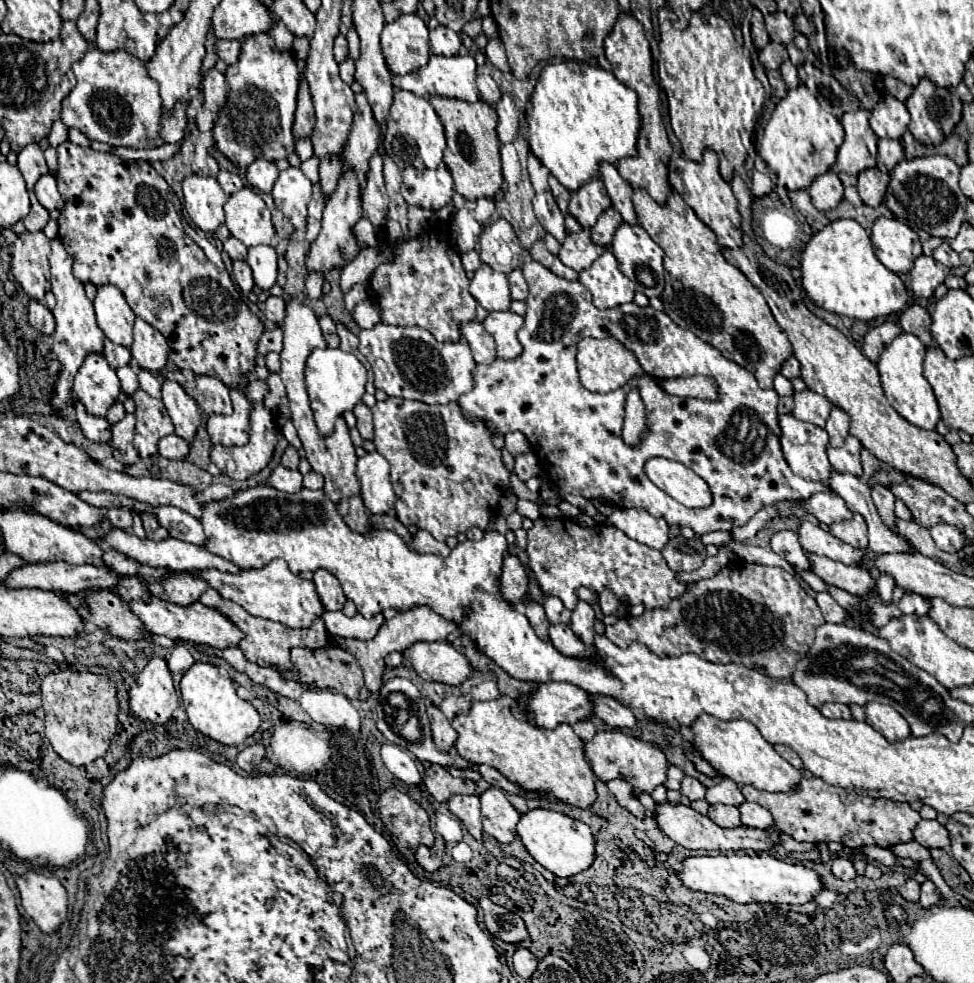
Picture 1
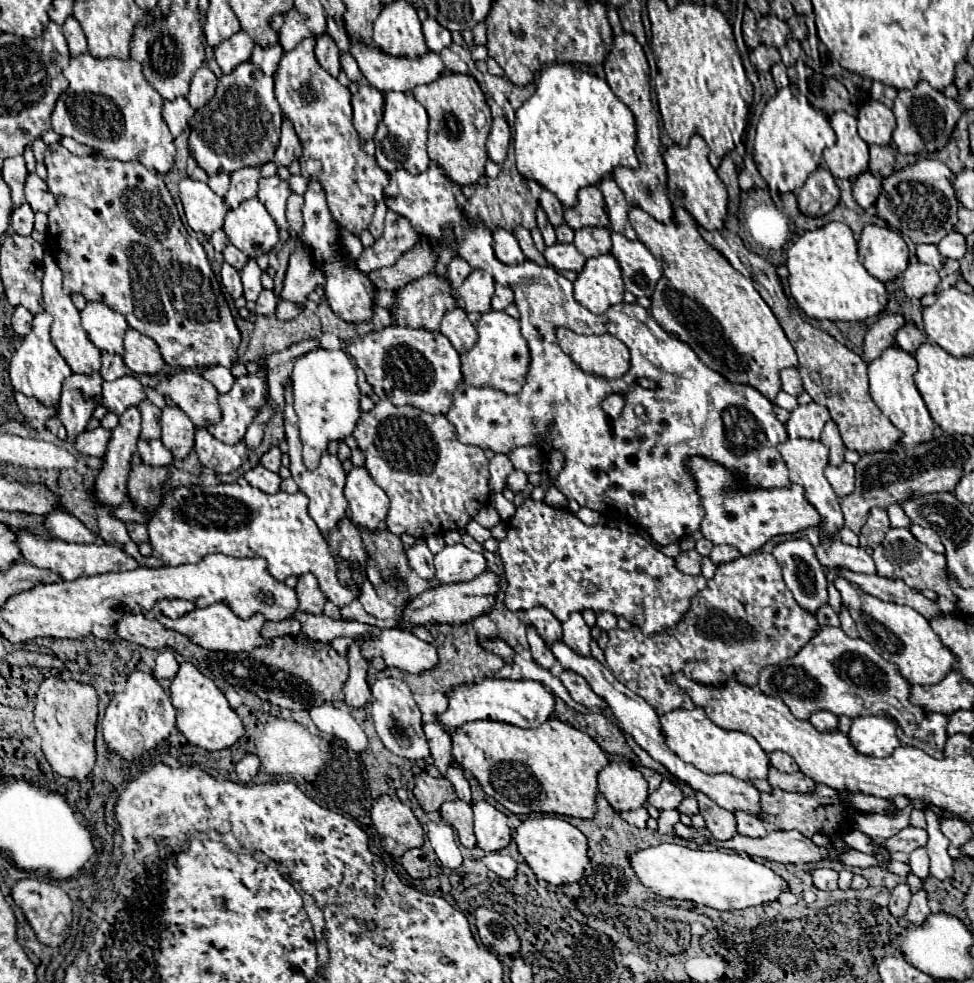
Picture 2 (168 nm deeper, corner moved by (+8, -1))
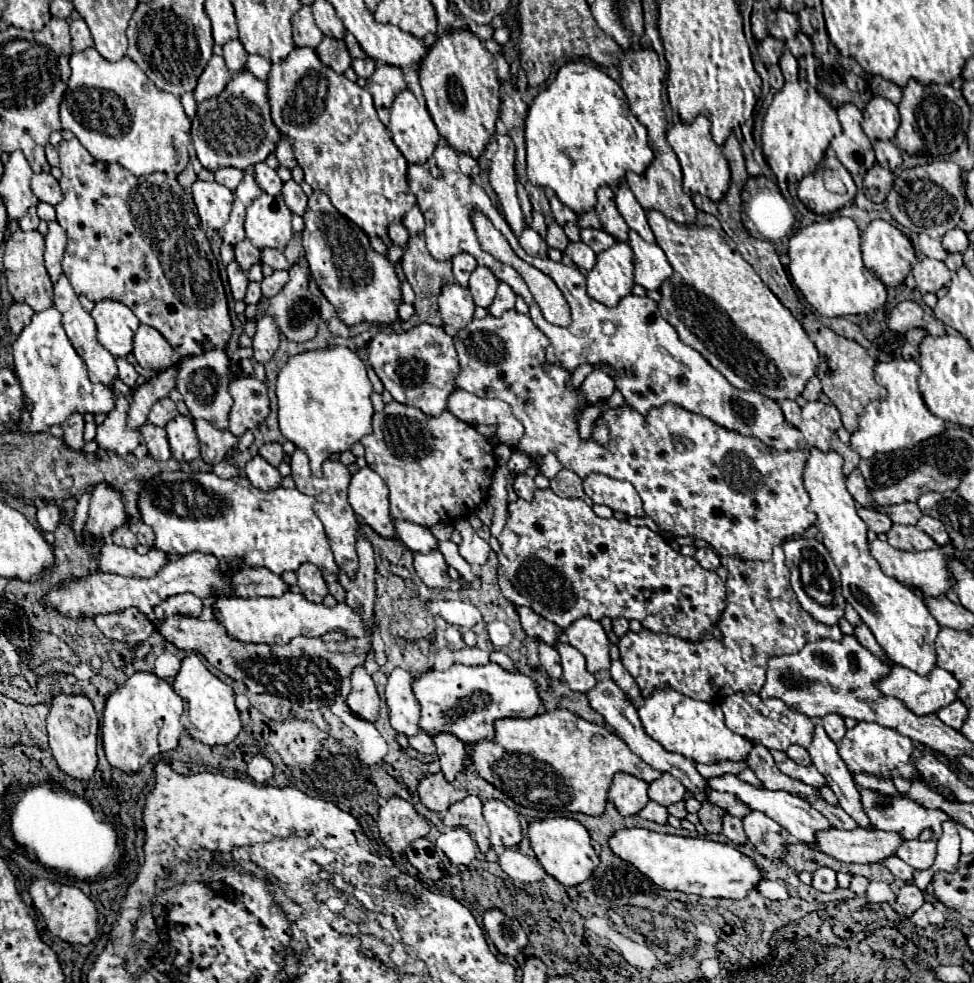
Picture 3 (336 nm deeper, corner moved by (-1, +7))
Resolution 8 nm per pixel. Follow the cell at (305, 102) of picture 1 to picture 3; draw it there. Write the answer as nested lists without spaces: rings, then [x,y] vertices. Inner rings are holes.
[[[282,136],[282,140],[278,142],[276,156],[278,156],[280,166],[284,166],[284,168],[290,168],[292,170],[296,166],[296,158],[294,158],[294,152],[292,152],[292,144],[290,144],[290,140],[286,136]]]

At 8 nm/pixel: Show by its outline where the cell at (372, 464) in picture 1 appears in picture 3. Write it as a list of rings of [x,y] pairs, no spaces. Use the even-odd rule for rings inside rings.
[[[360,468],[352,476],[348,486],[348,504],[354,508],[354,514],[362,524],[368,524],[384,538],[396,538],[390,522],[388,484],[372,468]]]

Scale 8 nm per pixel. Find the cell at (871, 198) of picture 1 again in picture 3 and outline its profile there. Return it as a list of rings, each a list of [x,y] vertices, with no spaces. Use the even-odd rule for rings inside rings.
[[[874,164],[864,176],[864,194],[872,202],[884,202],[894,184],[894,174],[880,164]]]

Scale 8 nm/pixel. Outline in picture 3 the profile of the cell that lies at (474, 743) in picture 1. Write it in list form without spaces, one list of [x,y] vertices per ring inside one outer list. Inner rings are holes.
[[[568,710],[544,712],[532,718],[496,720],[494,730],[496,736],[492,740],[472,744],[472,764],[486,782],[526,808],[600,816],[618,770],[646,782],[654,782],[662,776],[660,770],[640,760],[616,734]]]

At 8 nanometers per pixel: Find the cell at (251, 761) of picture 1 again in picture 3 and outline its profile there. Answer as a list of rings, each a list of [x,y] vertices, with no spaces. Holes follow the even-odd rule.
[[[262,754],[254,756],[254,758],[248,762],[248,776],[250,776],[252,780],[260,782],[260,784],[268,782],[268,780],[272,778],[272,762],[270,762],[266,756],[262,756]]]

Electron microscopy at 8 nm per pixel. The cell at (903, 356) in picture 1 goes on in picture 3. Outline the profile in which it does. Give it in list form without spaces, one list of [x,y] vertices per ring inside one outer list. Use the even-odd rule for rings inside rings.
[[[894,358],[876,364],[876,382],[888,390],[888,398],[882,402],[872,402],[860,416],[860,428],[852,434],[850,446],[862,456],[870,458],[878,452],[894,452],[902,448],[912,448],[914,444],[928,440],[944,430],[944,420],[934,416],[918,390],[920,364],[916,360]]]

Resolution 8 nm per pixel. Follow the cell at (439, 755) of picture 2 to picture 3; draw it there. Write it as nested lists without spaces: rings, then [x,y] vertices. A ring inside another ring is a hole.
[[[440,732],[434,736],[434,744],[436,744],[436,752],[440,756],[440,766],[442,766],[442,774],[448,782],[456,780],[456,776],[462,772],[464,768],[464,758],[466,758],[466,744],[462,740],[458,740],[456,736],[448,734],[448,732]]]

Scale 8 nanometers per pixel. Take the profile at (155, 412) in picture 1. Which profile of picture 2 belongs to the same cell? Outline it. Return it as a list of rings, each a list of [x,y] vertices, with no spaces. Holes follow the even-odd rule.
[[[143,400],[139,404],[139,410],[143,412],[143,422],[141,422],[141,438],[143,440],[153,440],[153,438],[159,438],[159,432],[161,432],[161,424],[159,424],[159,414],[161,410],[151,404],[149,400]]]

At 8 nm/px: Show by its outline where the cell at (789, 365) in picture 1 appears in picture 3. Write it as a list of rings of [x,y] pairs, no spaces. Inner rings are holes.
[[[812,376],[812,378],[806,382],[802,396],[804,396],[806,400],[818,400],[820,392],[822,392],[822,388],[820,388],[820,380],[818,380],[816,376]]]

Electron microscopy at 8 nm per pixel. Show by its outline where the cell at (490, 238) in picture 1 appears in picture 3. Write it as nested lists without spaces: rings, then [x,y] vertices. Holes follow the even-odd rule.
[[[524,228],[524,232],[518,236],[518,242],[520,246],[524,248],[526,254],[530,256],[540,256],[540,258],[546,258],[548,256],[548,244],[544,242],[544,238],[540,238],[538,232],[534,232],[532,228]]]

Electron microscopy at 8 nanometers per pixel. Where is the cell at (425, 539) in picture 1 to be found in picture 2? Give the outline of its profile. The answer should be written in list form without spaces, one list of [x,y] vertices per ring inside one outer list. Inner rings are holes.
[[[419,540],[415,546],[407,548],[407,560],[413,572],[417,572],[423,580],[433,580],[435,578],[435,566],[433,566],[433,554],[427,548],[425,540]]]

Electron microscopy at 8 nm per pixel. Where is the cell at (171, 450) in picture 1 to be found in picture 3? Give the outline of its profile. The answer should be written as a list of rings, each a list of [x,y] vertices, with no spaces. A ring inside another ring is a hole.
[[[146,422],[142,428],[140,428],[142,436],[144,436],[144,442],[148,446],[148,452],[154,460],[170,460],[172,458],[172,452],[168,448],[168,438],[166,438],[166,430],[164,428],[158,428],[150,422]]]

